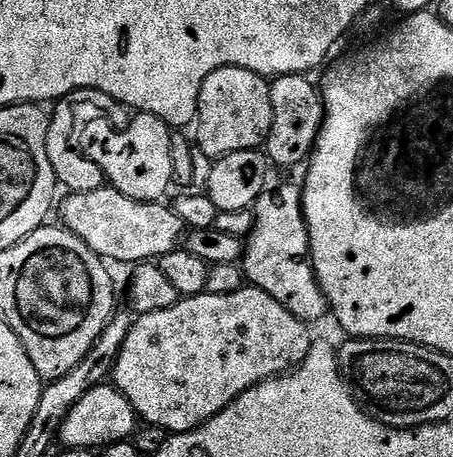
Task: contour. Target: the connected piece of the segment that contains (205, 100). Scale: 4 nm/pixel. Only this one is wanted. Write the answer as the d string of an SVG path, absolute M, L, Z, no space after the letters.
M221 67L205 79L199 96L199 142L197 148L212 159L233 151L259 149L266 146L273 127L273 99L271 81L241 67Z

